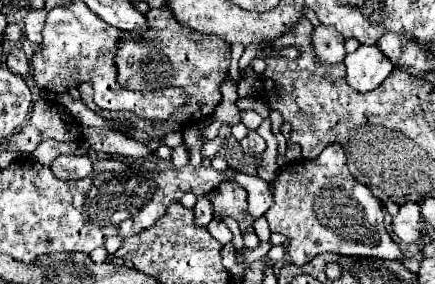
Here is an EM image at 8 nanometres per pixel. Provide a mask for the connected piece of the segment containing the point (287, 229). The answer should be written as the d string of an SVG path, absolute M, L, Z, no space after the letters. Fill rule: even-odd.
M340 144L328 145L316 160L298 160L284 166L270 190L274 192L274 206L264 216L272 232L288 238L286 250L292 264L306 264L320 252L382 260L404 258L400 246L386 232L380 200L350 174Z

